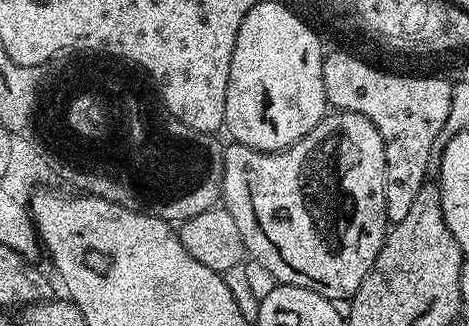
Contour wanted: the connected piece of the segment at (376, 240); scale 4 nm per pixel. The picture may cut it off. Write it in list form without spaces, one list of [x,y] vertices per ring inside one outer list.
[[[329,111],[307,136],[299,139],[289,148],[282,149],[280,153],[261,153],[246,145],[229,143],[229,146],[227,144],[224,146],[221,158],[223,159],[221,201],[225,210],[231,215],[231,219],[235,219],[235,224],[239,227],[239,235],[243,235],[246,254],[263,267],[267,267],[267,271],[271,271],[274,282],[295,287],[307,287],[307,291],[315,291],[334,303],[345,303],[352,299],[355,291],[359,291],[359,283],[363,283],[363,279],[367,279],[367,271],[371,271],[391,228],[387,211],[387,195],[385,194],[387,176],[385,144],[375,123],[371,123],[371,119],[351,111]]]

